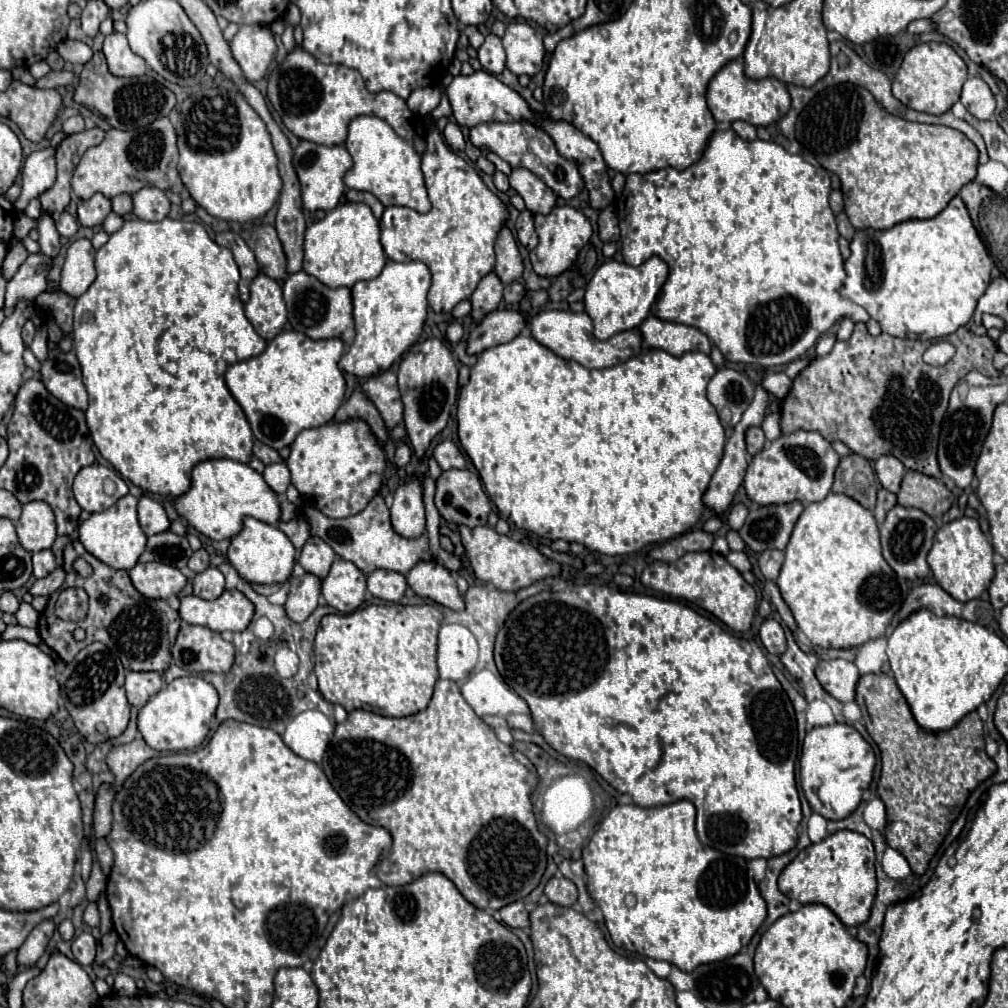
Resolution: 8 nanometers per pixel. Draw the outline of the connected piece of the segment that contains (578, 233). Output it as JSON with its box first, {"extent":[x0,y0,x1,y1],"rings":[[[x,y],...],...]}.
{"extent":[530,206,592,278],"rings":[[[556,206],[546,216],[534,214],[534,226],[536,226],[540,242],[530,252],[530,260],[532,260],[536,274],[546,276],[546,278],[554,278],[554,276],[566,272],[574,264],[574,260],[578,258],[578,252],[584,248],[584,244],[592,236],[592,226],[588,222],[588,218],[570,206]]]}

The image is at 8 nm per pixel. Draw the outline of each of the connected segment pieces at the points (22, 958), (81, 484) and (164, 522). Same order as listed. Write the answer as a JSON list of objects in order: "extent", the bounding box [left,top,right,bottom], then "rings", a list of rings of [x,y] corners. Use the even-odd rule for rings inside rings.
[{"extent":[18,920,54,968],"rings":[[[46,920],[46,922],[40,922],[30,934],[28,938],[24,940],[24,944],[18,948],[18,966],[22,968],[30,968],[36,964],[36,960],[44,954],[46,950],[46,944],[48,940],[52,938],[54,934],[54,922],[52,920]]]},{"extent":[74,464,128,512],"rings":[[[100,464],[82,468],[74,478],[74,498],[80,504],[80,508],[88,512],[102,512],[126,494],[128,494],[126,482],[114,470],[100,466]],[[106,478],[110,478],[116,484],[116,492],[112,496],[104,492]]]},{"extent":[138,496,170,536],"rings":[[[142,496],[138,500],[138,522],[146,536],[160,534],[162,530],[170,528],[170,520],[164,512],[164,506],[150,496]]]}]

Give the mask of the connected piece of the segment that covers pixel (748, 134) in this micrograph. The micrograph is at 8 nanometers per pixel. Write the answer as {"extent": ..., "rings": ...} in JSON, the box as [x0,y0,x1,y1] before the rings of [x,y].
{"extent":[732,120,756,140],"rings":[[[736,120],[736,122],[732,124],[732,128],[734,128],[734,132],[736,132],[742,140],[756,140],[756,128],[754,128],[752,124],[742,122],[742,120]]]}

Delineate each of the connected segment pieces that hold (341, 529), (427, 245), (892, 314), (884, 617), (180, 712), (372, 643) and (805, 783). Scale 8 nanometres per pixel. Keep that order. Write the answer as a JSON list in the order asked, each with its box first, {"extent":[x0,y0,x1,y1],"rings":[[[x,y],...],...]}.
[{"extent":[302,494,432,574],"rings":[[[376,494],[368,502],[368,506],[362,512],[358,512],[356,516],[348,516],[348,518],[340,518],[340,520],[328,518],[320,510],[314,510],[314,508],[306,508],[302,512],[306,514],[306,518],[308,518],[310,526],[312,526],[312,534],[318,536],[318,538],[322,538],[326,544],[330,544],[332,550],[340,558],[354,562],[358,566],[358,570],[362,570],[364,574],[370,574],[370,572],[374,572],[378,568],[406,574],[418,562],[432,560],[430,548],[428,548],[428,536],[426,534],[422,534],[418,538],[404,538],[404,536],[398,536],[392,530],[390,510],[384,504],[384,498],[380,494]]]},{"extent":[380,122,508,312],"rings":[[[436,122],[428,128],[426,138],[426,154],[422,156],[422,172],[426,178],[428,198],[432,202],[430,212],[420,214],[416,210],[404,208],[404,206],[390,206],[386,208],[384,216],[380,218],[380,230],[382,230],[382,246],[390,260],[396,262],[410,262],[420,260],[424,262],[432,272],[432,288],[428,292],[428,302],[434,312],[450,312],[458,302],[468,300],[470,294],[476,290],[478,282],[492,272],[494,268],[494,242],[500,234],[500,230],[506,226],[508,220],[508,208],[506,204],[482,182],[478,172],[462,160],[458,154],[450,150],[450,146],[444,142],[440,130],[436,128]]]},{"extent":[840,196,994,340],"rings":[[[956,196],[934,218],[906,220],[894,224],[888,230],[856,230],[854,238],[850,240],[850,256],[844,262],[844,270],[848,276],[840,294],[860,304],[870,314],[870,318],[874,318],[880,324],[882,332],[898,338],[932,340],[948,336],[960,326],[968,324],[976,310],[978,298],[986,292],[990,284],[992,268],[994,262],[986,252],[962,198]]]},{"extent":[776,494,904,648],"rings":[[[828,494],[820,502],[812,502],[800,514],[790,542],[784,550],[786,558],[776,580],[784,602],[790,606],[798,628],[820,648],[854,648],[868,640],[888,636],[890,626],[904,602],[896,574],[886,566],[880,550],[880,534],[870,510],[862,508],[844,494]]]},{"extent":[138,676,218,752],"rings":[[[183,676],[172,680],[156,692],[138,712],[138,732],[144,742],[158,752],[180,752],[196,748],[210,730],[210,718],[218,706],[218,692],[200,676]]]},{"extent":[314,603,443,716],"rings":[[[435,603],[422,605],[372,604],[350,614],[328,614],[322,618],[314,642],[314,674],[324,700],[344,706],[348,712],[362,708],[380,716],[412,716],[424,710],[438,680],[437,642],[443,609]]]},{"extent":[800,724,876,820],"rings":[[[830,724],[812,728],[802,746],[800,784],[812,810],[826,820],[842,820],[850,816],[862,802],[862,792],[872,782],[876,756],[872,746],[850,724]]]}]

